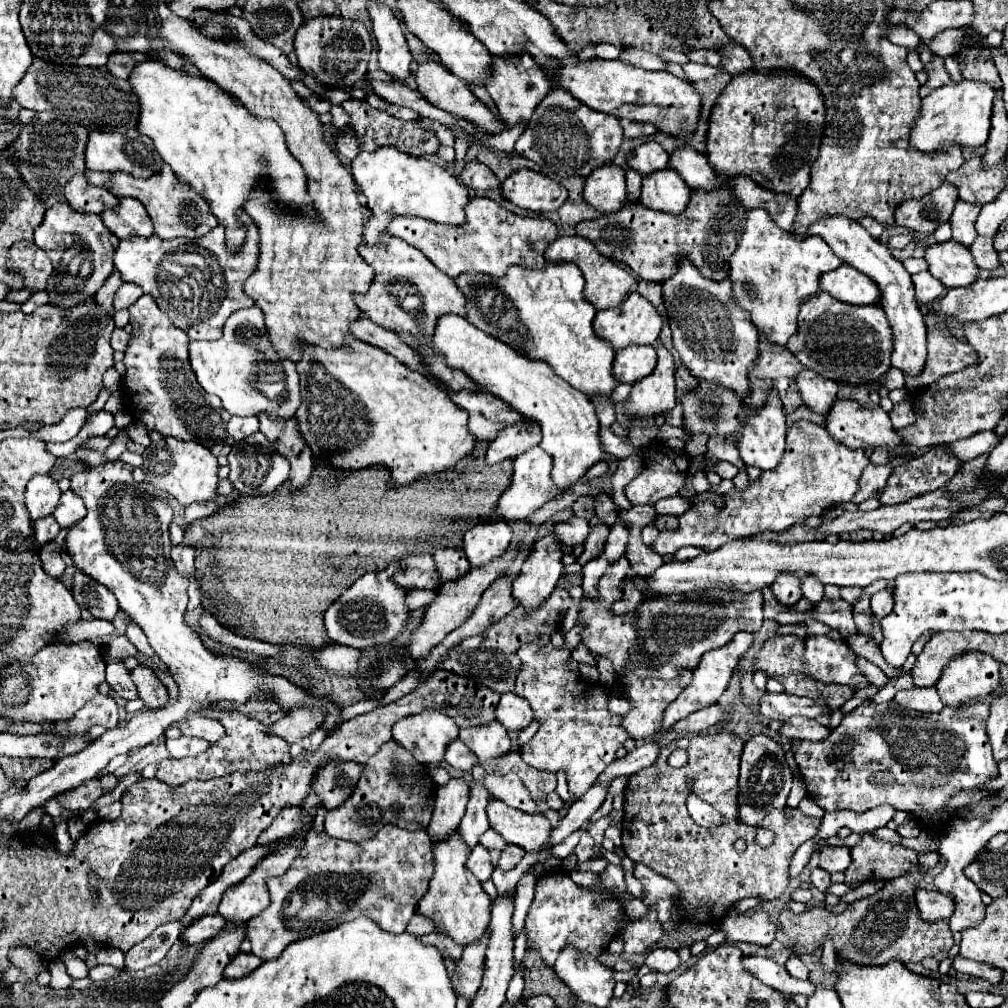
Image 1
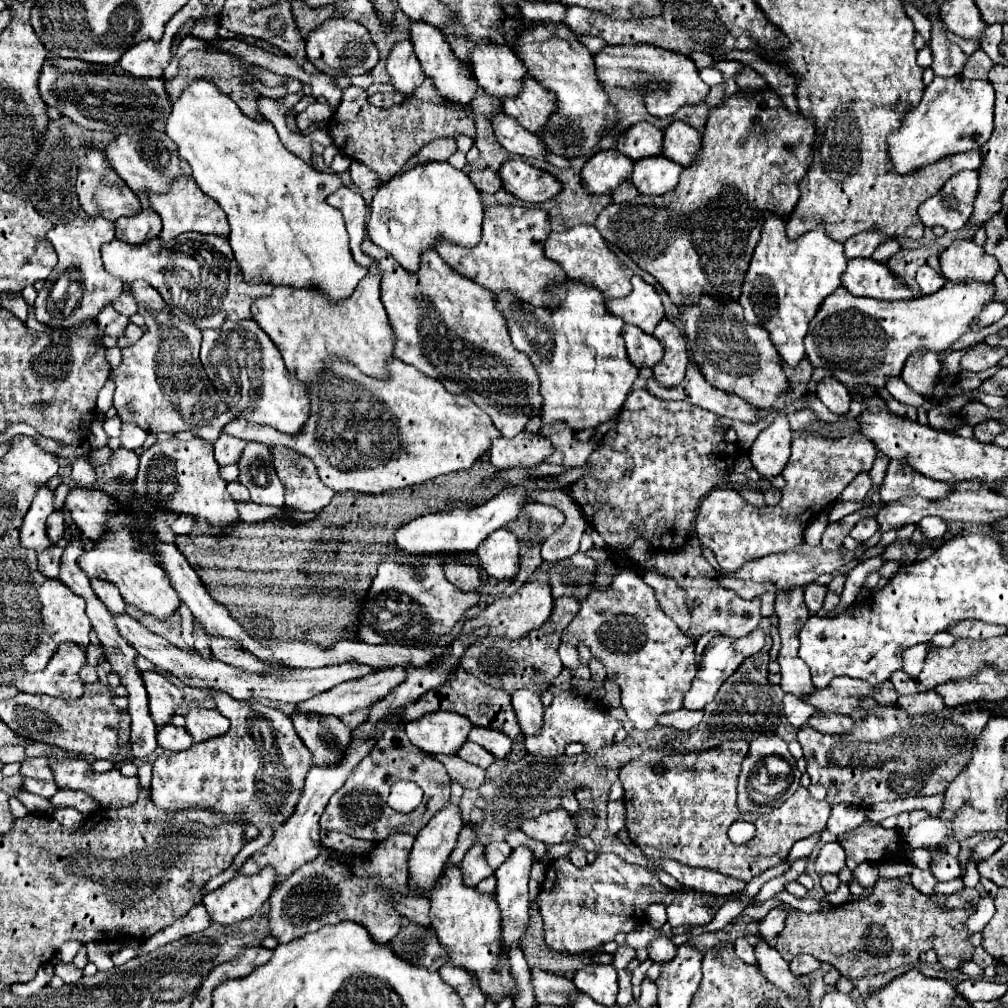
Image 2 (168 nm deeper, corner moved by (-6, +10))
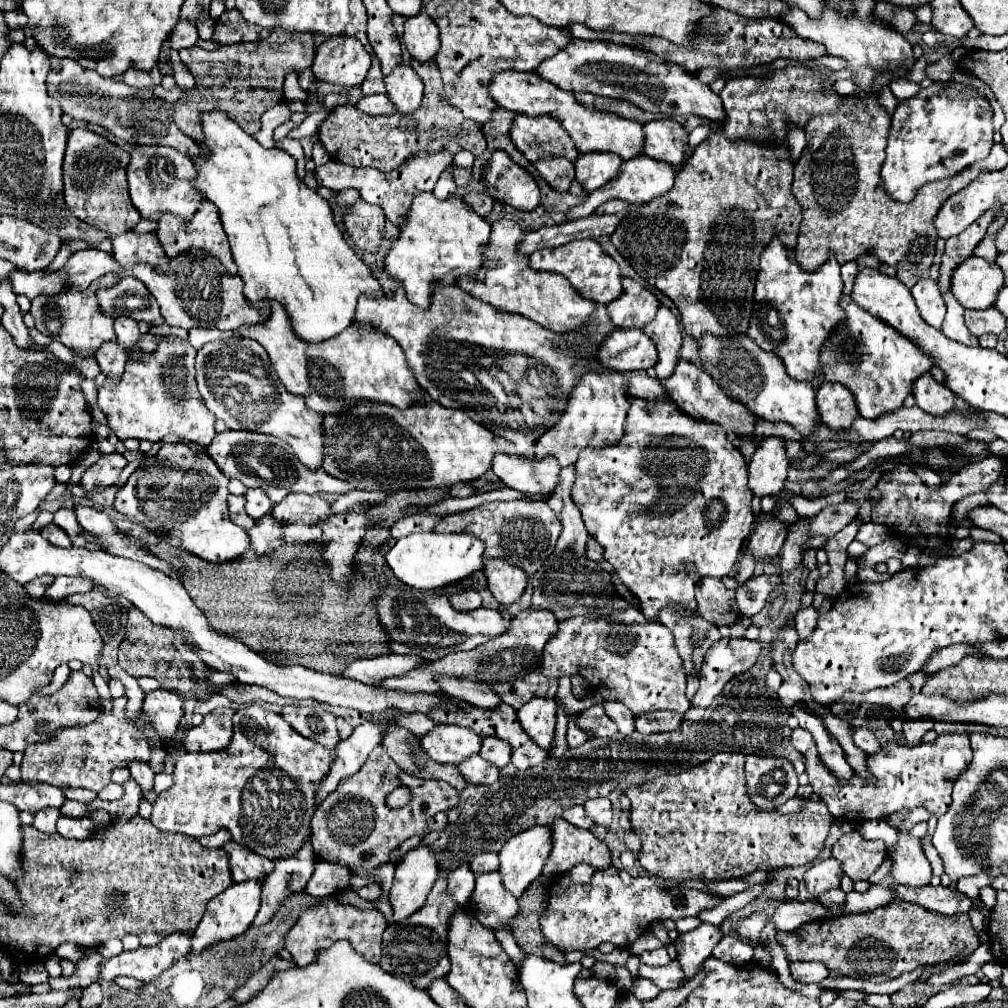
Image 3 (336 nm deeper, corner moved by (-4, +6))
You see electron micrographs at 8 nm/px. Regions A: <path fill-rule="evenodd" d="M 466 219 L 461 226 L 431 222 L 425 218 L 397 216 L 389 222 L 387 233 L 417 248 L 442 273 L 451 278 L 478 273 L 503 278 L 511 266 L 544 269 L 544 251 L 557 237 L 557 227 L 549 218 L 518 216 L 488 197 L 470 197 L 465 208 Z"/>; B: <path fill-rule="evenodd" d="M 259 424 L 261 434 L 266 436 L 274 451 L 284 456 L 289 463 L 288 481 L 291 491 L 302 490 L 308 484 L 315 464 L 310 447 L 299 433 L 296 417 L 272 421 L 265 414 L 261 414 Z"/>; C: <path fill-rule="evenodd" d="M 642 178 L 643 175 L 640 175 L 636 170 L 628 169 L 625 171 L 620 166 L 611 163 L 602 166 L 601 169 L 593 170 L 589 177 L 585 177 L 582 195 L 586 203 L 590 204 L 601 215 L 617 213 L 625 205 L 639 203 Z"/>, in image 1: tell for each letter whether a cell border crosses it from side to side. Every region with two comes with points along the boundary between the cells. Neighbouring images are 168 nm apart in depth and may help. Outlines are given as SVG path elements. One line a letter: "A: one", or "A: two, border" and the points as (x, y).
A: one
B: one
C: two, border (626, 171), (624, 183), (626, 198), (630, 203)

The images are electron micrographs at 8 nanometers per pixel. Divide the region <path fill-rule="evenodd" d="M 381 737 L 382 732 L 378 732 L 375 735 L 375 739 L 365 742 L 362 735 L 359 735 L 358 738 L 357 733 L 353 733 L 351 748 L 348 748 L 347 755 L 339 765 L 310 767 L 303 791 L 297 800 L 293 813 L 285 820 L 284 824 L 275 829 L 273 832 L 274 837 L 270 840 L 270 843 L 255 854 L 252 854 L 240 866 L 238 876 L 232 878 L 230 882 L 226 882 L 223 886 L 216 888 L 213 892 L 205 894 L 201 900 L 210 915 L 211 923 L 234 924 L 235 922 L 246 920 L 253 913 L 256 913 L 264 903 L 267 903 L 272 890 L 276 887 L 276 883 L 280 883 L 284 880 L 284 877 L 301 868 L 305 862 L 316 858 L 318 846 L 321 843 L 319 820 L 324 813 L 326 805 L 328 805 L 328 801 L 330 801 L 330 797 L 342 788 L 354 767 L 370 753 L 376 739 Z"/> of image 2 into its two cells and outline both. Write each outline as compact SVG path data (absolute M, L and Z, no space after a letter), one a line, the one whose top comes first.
M378 732L378 734L375 735L375 739L371 739L370 742L365 742L362 735L359 735L358 738L357 733L353 733L351 748L348 748L347 755L345 755L339 765L332 767L310 767L310 771L307 772L304 782L303 791L297 800L293 813L285 820L284 824L281 824L281 826L275 829L273 832L274 837L270 840L270 843L266 844L255 854L252 854L252 856L240 866L238 874L254 875L260 872L262 868L269 866L276 869L279 876L277 883L280 883L284 880L284 877L292 874L292 872L295 872L298 868L301 868L305 862L316 858L318 855L318 846L321 843L319 820L324 813L326 805L328 805L328 801L330 801L330 797L332 797L337 790L342 788L344 782L346 782L348 776L350 776L352 770L354 770L354 767L370 753L376 739L381 737L382 732Z
M266 866L254 875L238 875L213 892L205 894L201 902L210 915L211 923L234 924L252 916L264 903L267 903L272 890L276 887L277 878L279 876L276 869Z

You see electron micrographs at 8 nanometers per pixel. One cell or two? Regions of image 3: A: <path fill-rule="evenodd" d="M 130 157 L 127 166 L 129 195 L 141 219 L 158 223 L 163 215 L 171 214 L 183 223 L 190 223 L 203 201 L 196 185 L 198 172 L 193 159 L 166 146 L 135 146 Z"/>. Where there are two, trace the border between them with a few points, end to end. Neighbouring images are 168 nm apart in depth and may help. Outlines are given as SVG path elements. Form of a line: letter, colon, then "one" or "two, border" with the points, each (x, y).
A: one

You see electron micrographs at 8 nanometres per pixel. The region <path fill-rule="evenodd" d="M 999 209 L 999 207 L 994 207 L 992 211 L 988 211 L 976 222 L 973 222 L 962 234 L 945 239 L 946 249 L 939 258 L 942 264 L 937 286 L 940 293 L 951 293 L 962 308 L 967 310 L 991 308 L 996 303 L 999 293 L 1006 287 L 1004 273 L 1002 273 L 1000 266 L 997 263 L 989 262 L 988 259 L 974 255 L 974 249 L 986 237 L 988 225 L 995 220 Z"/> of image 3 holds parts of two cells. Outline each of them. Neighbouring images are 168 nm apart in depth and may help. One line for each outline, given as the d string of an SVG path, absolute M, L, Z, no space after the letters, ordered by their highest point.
M994 207L992 211L988 211L976 222L973 222L962 234L945 239L946 249L939 258L942 261L940 277L937 281L940 293L951 293L954 270L958 269L964 260L970 259L970 256L974 255L974 249L986 237L988 225L995 220L999 209L999 207Z
M972 255L954 270L951 294L962 308L985 310L994 306L1004 287L1006 283L1000 266Z

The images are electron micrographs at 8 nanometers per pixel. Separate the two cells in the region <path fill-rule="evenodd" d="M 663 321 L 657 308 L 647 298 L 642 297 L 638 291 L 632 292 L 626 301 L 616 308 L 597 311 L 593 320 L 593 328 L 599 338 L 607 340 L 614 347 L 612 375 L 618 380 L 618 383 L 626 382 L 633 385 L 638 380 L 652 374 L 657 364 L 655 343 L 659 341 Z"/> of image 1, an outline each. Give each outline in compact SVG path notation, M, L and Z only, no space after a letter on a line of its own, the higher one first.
M634 291L625 302L616 308L597 311L593 320L593 328L596 335L610 342L615 351L631 345L655 345L659 341L663 321L657 308L647 298L642 297L638 291Z
M631 345L615 350L612 375L618 383L634 384L652 374L657 364L655 345Z

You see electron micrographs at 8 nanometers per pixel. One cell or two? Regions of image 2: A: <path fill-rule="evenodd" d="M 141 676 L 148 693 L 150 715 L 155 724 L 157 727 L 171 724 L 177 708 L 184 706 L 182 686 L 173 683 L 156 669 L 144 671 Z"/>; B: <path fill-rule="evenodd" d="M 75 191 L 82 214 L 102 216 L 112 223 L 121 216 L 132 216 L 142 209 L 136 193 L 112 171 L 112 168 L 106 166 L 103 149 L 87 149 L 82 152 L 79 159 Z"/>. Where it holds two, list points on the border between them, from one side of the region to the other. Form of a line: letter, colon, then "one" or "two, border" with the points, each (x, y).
A: one
B: one

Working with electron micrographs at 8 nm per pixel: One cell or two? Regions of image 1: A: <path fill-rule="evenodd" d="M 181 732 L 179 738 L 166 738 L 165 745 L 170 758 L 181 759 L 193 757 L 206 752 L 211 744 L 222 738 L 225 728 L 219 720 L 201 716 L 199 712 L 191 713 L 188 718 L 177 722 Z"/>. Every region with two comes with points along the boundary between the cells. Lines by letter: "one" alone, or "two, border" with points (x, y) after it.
A: two, border (181, 735), (196, 736), (205, 739), (210, 744)

